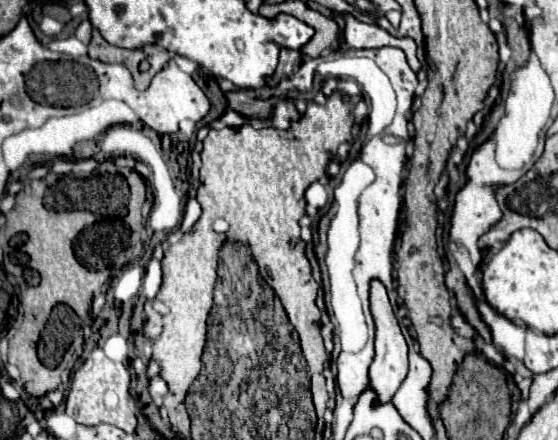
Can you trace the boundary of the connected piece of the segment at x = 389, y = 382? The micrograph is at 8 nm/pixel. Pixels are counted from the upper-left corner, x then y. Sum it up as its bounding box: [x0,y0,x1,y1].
[368,280,408,406]

